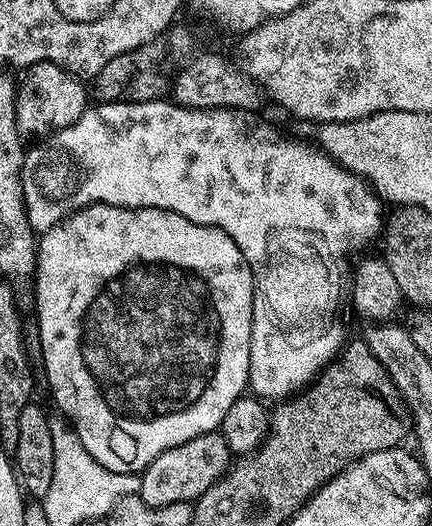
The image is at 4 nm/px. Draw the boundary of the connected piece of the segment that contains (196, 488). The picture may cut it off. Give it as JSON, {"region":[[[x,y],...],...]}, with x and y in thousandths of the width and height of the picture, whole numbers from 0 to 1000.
{"region":[[[509,821],[472,823],[414,850],[377,857],[326,899],[324,945],[354,966],[387,964],[417,952],[447,956],[521,905],[535,884],[530,846]]]}

